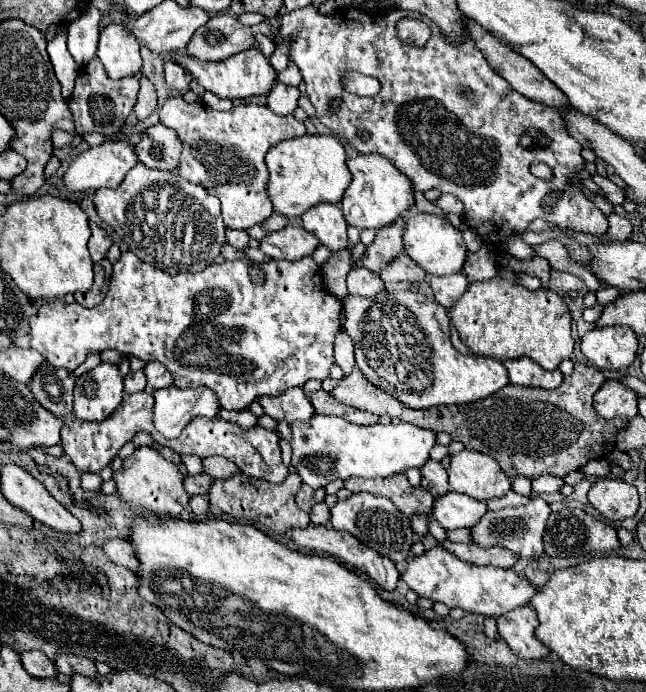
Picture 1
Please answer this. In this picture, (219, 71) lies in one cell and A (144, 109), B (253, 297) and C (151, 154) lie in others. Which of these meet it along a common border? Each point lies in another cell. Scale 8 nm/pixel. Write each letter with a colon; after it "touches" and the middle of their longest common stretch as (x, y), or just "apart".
A: apart
B: apart
C: apart

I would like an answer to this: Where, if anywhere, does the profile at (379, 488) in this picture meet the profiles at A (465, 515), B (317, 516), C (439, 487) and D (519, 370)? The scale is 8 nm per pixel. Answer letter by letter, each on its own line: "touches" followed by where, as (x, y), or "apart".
A: touches (432, 506)
B: apart
C: touches (428, 491)
D: apart

